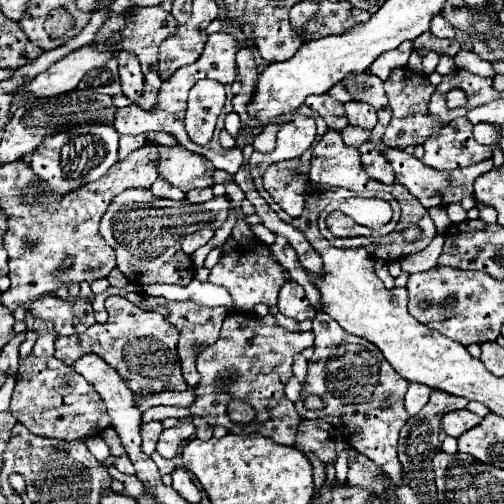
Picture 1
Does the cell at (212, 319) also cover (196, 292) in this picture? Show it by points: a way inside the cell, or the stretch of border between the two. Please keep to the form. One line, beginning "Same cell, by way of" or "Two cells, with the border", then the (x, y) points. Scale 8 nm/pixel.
Two cells, with the border (144, 293), (149, 296), (164, 297), (164, 299), (172, 301), (193, 301), (198, 305), (206, 307), (224, 306), (229, 310)

